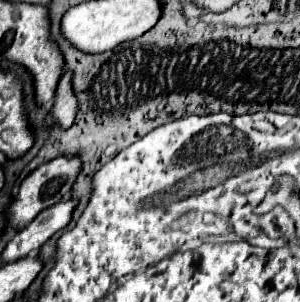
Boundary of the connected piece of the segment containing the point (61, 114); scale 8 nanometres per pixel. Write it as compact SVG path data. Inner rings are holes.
M63 74L57 84L51 116L59 128L69 128L75 120L75 112L77 112L77 100L75 100L73 88L69 84L69 74Z

